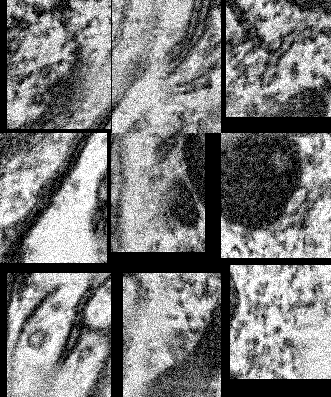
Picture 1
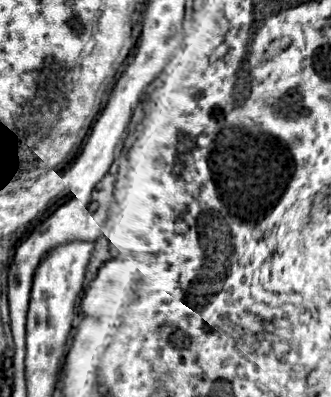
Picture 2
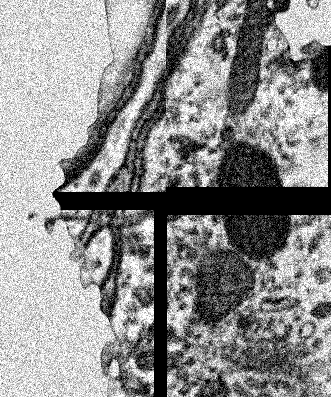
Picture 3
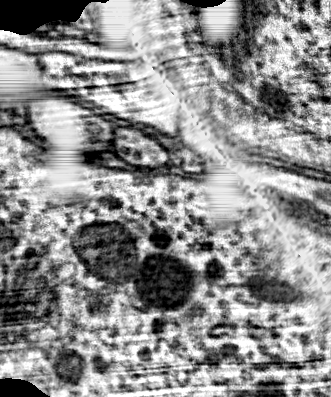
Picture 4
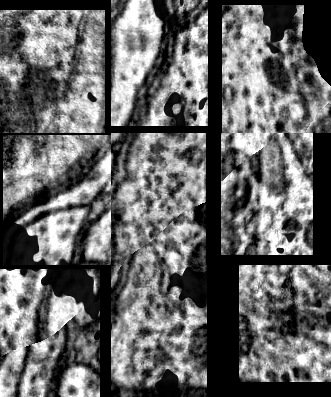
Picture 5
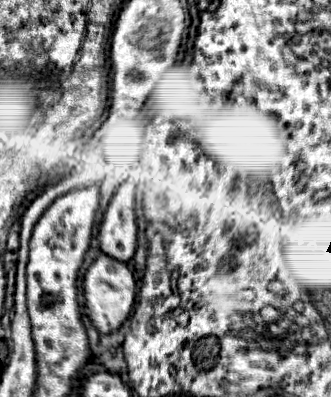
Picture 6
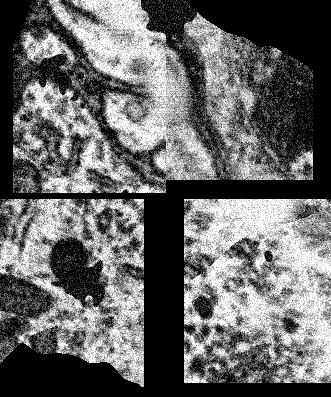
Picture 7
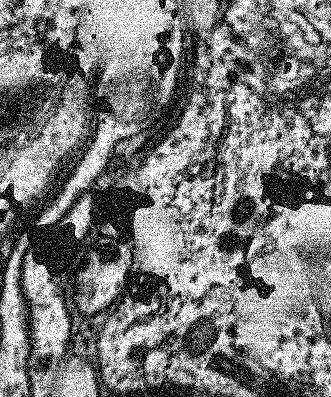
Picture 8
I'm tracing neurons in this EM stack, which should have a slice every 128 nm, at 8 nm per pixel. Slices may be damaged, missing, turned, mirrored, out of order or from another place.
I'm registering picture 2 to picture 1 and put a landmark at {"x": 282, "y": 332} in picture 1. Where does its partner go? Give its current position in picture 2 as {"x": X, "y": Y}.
{"x": 262, "y": 337}

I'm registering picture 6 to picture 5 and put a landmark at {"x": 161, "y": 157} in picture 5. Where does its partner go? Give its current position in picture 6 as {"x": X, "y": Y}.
{"x": 180, "y": 141}

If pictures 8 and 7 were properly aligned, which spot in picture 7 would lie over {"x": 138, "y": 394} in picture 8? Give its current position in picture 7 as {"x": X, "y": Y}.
{"x": 18, "y": 107}

